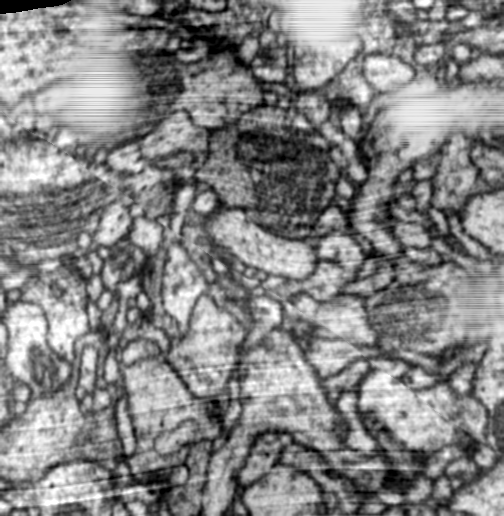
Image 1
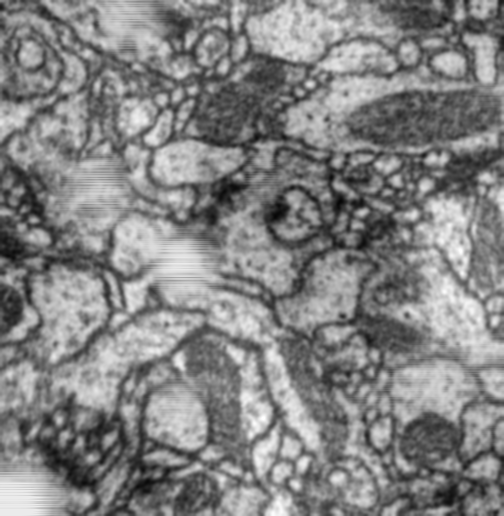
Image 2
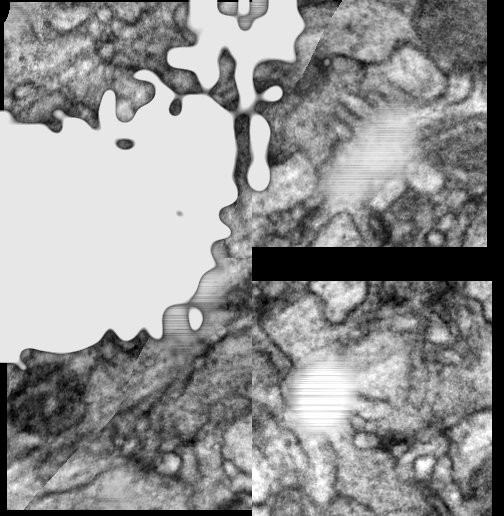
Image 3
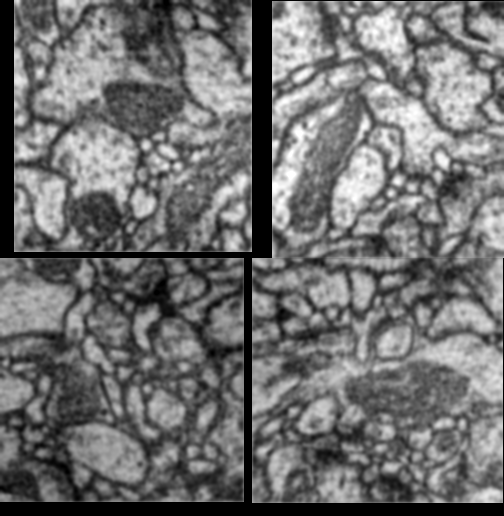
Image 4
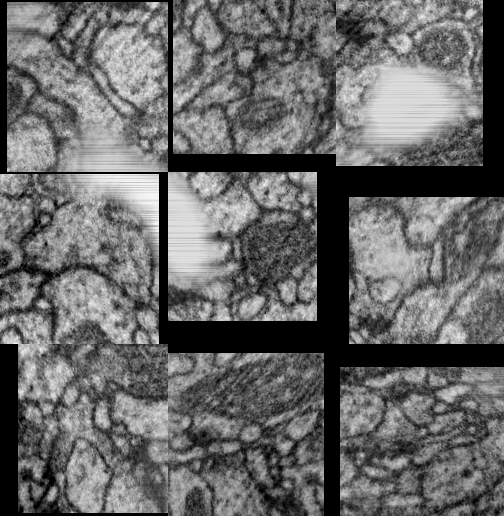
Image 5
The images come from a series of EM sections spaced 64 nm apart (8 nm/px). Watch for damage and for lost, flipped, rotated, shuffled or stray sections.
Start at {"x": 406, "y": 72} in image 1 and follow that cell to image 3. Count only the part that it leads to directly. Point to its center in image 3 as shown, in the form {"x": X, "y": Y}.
{"x": 163, "y": 43}

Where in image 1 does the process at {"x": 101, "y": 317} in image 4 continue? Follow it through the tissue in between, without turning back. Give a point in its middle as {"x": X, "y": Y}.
{"x": 316, "y": 111}

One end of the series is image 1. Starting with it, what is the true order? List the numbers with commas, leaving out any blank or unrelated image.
1, 3, 5, 2, 4

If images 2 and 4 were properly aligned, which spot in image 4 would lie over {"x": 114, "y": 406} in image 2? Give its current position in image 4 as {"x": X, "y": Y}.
{"x": 402, "y": 162}

